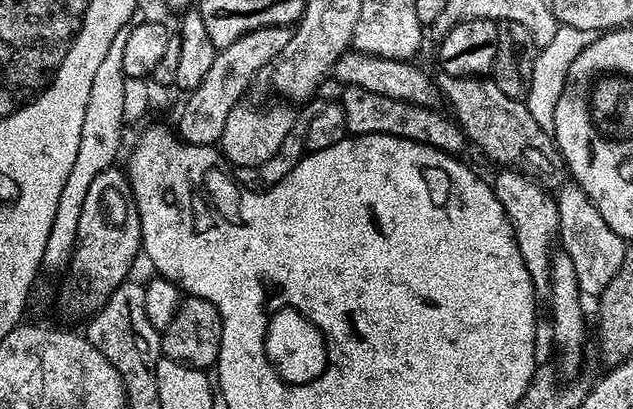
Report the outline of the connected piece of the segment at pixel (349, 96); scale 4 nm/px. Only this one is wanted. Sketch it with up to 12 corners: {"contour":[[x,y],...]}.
{"contour":[[348,85],[348,134],[384,133],[462,154],[463,131],[436,108]]}

